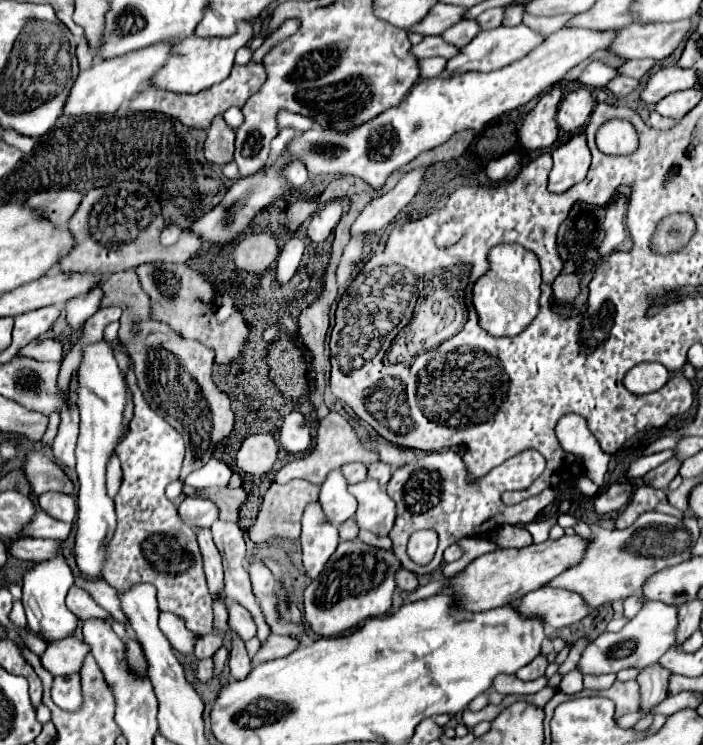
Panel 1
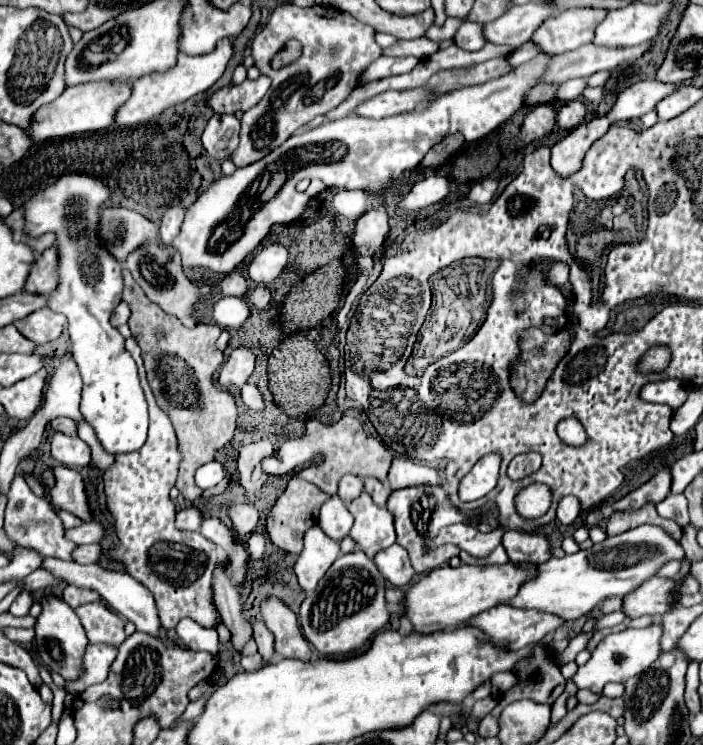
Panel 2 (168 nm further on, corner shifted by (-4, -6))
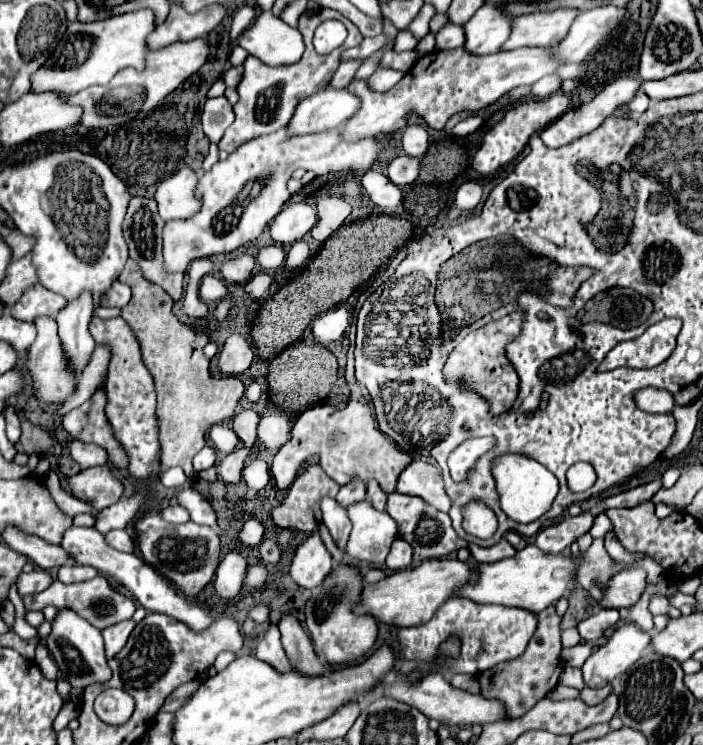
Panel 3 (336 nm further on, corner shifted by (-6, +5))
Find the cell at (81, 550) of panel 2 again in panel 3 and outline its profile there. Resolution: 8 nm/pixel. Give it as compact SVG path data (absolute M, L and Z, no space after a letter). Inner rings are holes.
M120 529L106 533L106 543L108 543L110 547L118 549L118 551L126 551L126 553L132 553L132 551L134 551L134 541L132 541L132 537L130 537L126 531L120 531Z

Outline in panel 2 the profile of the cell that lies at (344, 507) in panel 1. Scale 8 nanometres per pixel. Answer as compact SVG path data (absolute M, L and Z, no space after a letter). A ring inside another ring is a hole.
M332 496L328 502L322 504L320 508L320 516L318 516L318 526L336 542L340 542L342 538L348 536L350 528L352 528L354 520L352 514L348 512L346 504L338 498Z

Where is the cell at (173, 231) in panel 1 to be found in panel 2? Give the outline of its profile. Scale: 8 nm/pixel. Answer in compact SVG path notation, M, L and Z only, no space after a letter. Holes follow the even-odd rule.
M170 206L164 214L162 214L162 222L160 222L160 236L164 240L164 244L170 244L174 240L174 236L180 232L180 224L184 220L184 206Z

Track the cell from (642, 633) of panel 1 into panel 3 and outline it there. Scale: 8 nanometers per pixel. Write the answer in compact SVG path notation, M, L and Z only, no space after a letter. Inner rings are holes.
M634 623L618 627L614 635L582 665L586 687L600 689L612 683L648 651L650 641L650 633Z

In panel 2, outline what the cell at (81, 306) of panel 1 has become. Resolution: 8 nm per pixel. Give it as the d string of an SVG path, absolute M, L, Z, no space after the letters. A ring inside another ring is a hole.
M66 174L60 176L54 184L38 188L36 194L22 204L22 210L26 220L24 232L28 236L36 238L46 232L56 234L58 286L52 290L52 294L48 294L48 308L68 318L72 354L84 380L80 412L86 418L86 422L96 430L96 436L102 442L104 450L110 454L122 454L122 452L132 452L144 444L148 432L148 408L136 374L136 362L126 352L122 334L110 324L110 314L122 300L124 282L122 282L122 264L104 248L100 240L100 216L102 216L102 206L106 204L108 198L110 194L102 180L88 174Z

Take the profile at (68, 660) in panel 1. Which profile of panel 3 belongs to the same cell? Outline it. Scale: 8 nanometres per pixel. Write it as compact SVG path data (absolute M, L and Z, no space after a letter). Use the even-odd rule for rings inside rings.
M128 619L128 621L122 621L122 623L116 623L114 627L106 627L102 631L102 637L104 637L104 647L106 647L106 659L112 659L124 645L126 645L126 639L128 635L132 633L134 629L134 621Z

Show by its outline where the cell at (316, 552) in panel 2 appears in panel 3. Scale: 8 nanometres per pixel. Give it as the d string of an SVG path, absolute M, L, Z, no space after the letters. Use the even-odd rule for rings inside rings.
M316 529L296 549L296 555L290 565L290 575L300 587L314 589L324 581L330 569L332 569L332 557L320 537L320 531Z

